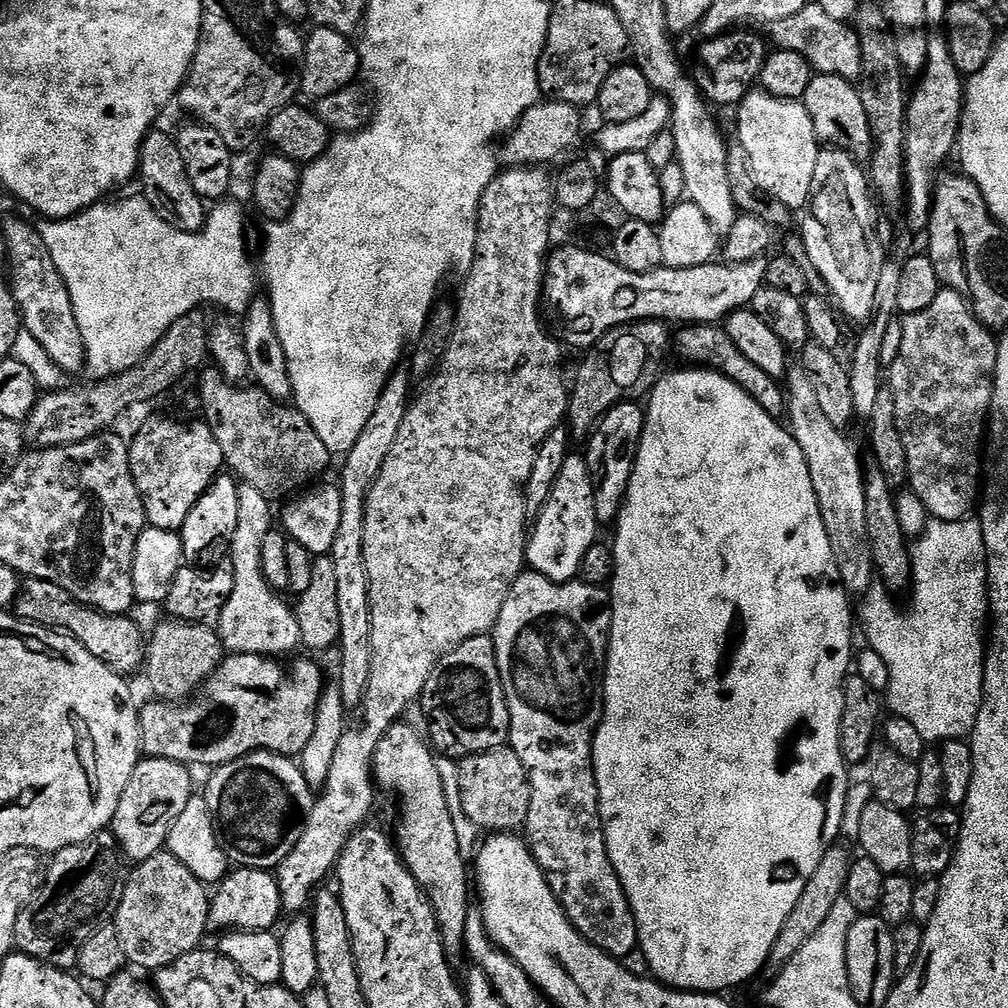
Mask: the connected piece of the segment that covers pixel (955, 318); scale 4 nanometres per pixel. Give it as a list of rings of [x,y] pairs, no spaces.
[[[941,287],[938,298],[934,298],[934,302],[926,306],[926,310],[918,310],[918,314],[904,316],[899,323],[902,326],[902,350],[898,350],[898,358],[894,358],[890,369],[890,375],[892,375],[890,387],[894,394],[896,429],[902,438],[902,446],[906,450],[908,467],[906,484],[910,491],[918,494],[918,498],[922,498],[922,506],[926,506],[932,520],[962,520],[971,513],[968,512],[971,508],[973,511],[977,507],[982,496],[982,453],[986,448],[986,425],[989,423],[992,411],[992,391],[996,385],[996,363],[1000,346],[997,337],[972,312],[964,296],[955,292],[953,288]]]

